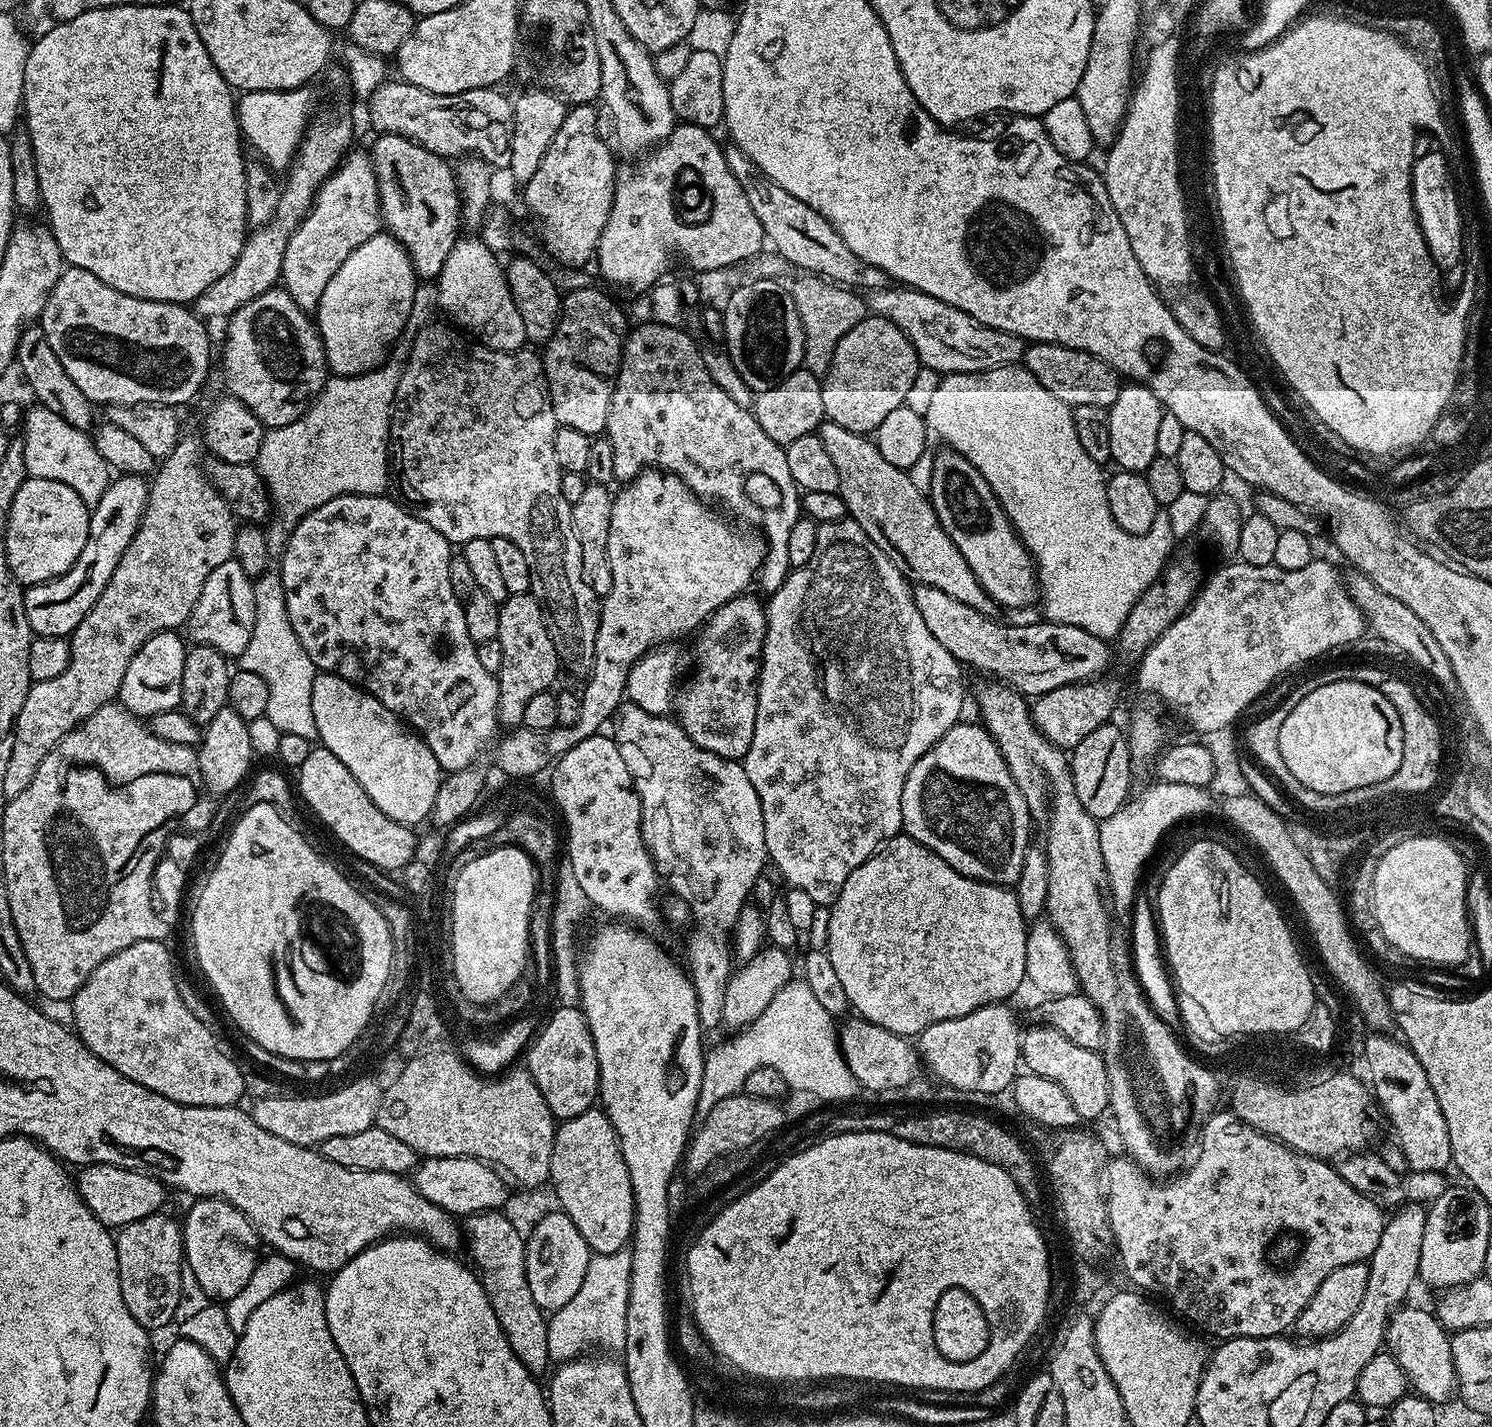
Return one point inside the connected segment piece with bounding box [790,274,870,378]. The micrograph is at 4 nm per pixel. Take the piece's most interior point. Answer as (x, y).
(828, 311)

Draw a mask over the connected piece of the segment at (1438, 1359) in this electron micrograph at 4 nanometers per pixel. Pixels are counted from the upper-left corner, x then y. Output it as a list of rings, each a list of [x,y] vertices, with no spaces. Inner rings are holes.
[[[1401,1306],[1393,1312],[1384,1332],[1386,1351],[1408,1375],[1411,1391],[1437,1406],[1443,1406],[1457,1391],[1456,1371],[1452,1357],[1452,1341],[1448,1329],[1443,1328],[1431,1311]]]

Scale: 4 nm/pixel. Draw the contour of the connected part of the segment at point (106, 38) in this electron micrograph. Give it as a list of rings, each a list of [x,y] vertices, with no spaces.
[[[122,2],[113,8],[99,8],[90,10],[86,14],[78,14],[78,18],[73,20],[59,21],[37,44],[33,43],[28,49],[26,58],[26,70],[24,71],[24,98],[22,101],[22,112],[26,117],[28,115],[28,125],[26,131],[32,149],[34,150],[34,162],[38,170],[38,186],[40,187],[40,199],[42,201],[43,211],[48,211],[47,227],[51,228],[58,246],[62,250],[65,261],[71,267],[90,270],[94,278],[106,282],[106,286],[114,286],[114,290],[122,290],[122,294],[130,294],[134,298],[146,298],[147,300],[157,300],[158,302],[170,302],[171,304],[191,305],[206,290],[206,286],[211,286],[213,282],[218,282],[226,270],[238,262],[238,254],[242,254],[242,246],[246,239],[246,233],[249,231],[248,215],[246,214],[246,174],[244,173],[245,153],[240,153],[240,144],[242,148],[242,137],[240,135],[240,117],[238,115],[238,104],[232,95],[233,89],[229,87],[218,67],[211,61],[210,54],[207,53],[206,46],[203,45],[198,36],[198,30],[195,29],[194,22],[189,13],[182,7],[175,8],[172,4],[128,4]]]

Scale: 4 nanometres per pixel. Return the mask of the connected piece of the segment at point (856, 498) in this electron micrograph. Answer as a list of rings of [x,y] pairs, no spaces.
[[[831,422],[820,425],[818,435],[822,446],[830,454],[838,470],[840,497],[848,508],[848,516],[866,530],[866,534],[889,556],[909,581],[934,586],[958,602],[966,602],[978,614],[995,617],[998,606],[974,578],[970,562],[962,558],[962,550],[954,546],[950,534],[940,524],[932,509],[931,499],[920,493],[909,473],[898,466],[890,466],[878,450],[875,439],[859,432],[851,432]]]

